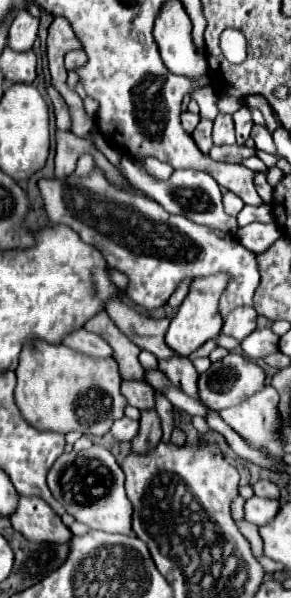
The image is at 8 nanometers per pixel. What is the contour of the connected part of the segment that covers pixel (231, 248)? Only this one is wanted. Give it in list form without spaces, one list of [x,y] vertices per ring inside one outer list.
[[[94,167],[94,175],[86,175],[86,179],[78,179],[76,173],[66,179],[40,179],[38,189],[48,219],[68,225],[82,241],[100,249],[108,265],[128,277],[126,297],[146,311],[164,307],[182,279],[208,277],[220,271],[232,277],[220,297],[222,317],[240,305],[252,305],[252,295],[260,283],[258,263],[256,255],[248,251],[238,237],[202,227],[184,215],[172,215],[154,199],[112,185],[98,167]]]

